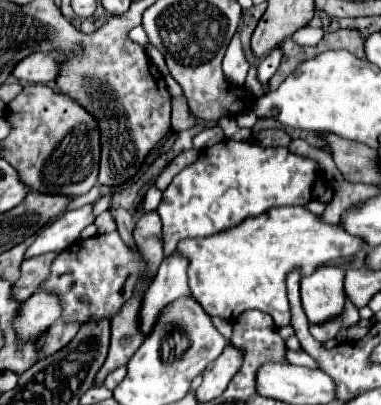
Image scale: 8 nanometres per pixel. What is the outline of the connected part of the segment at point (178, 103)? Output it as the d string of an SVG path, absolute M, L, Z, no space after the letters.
M186 96L172 98L172 128L178 130L188 130L196 125L194 116L190 114L190 106Z

